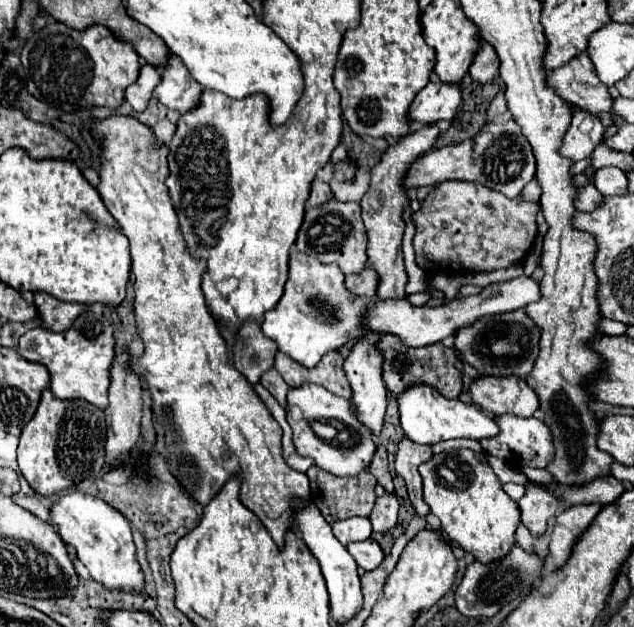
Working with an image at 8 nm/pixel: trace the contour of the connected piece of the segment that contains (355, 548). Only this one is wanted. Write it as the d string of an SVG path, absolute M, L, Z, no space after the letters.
M375 538L351 542L347 544L347 550L363 570L375 570L383 562L383 550Z

